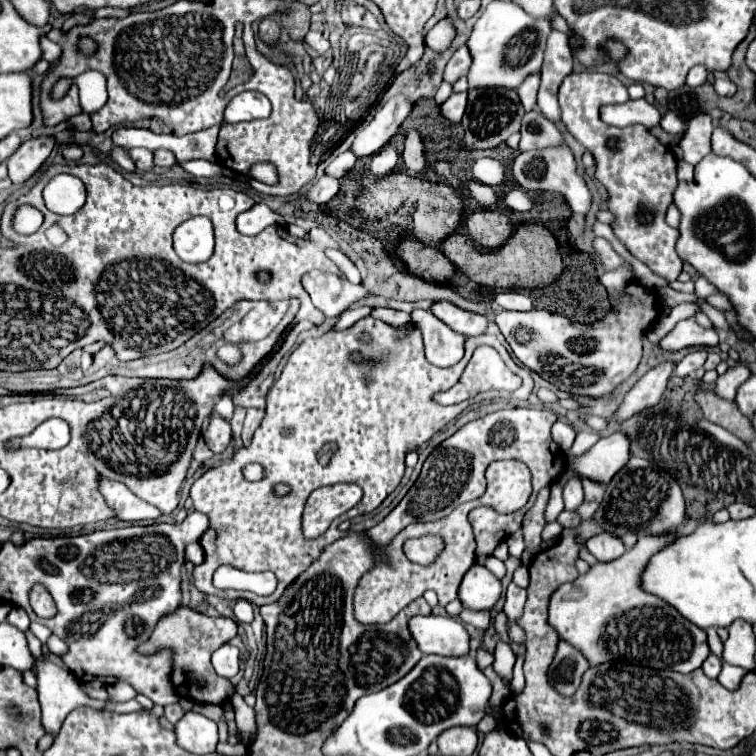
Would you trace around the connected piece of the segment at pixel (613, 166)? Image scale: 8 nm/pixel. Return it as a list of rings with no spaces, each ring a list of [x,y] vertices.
[[[583,70],[582,73],[572,73],[568,75],[560,85],[558,91],[558,101],[560,105],[561,117],[568,131],[588,149],[592,151],[596,159],[596,179],[606,187],[610,199],[608,199],[608,209],[616,215],[616,221],[612,223],[612,229],[616,237],[630,249],[630,253],[646,263],[654,273],[666,277],[668,281],[676,281],[676,277],[682,271],[682,259],[676,255],[676,239],[678,231],[668,227],[664,221],[666,209],[672,203],[672,193],[678,185],[676,179],[676,157],[672,155],[670,147],[662,145],[644,125],[630,125],[630,127],[612,127],[606,125],[600,119],[600,107],[602,101],[610,103],[624,103],[628,101],[628,91],[618,79],[616,73],[589,72]]]

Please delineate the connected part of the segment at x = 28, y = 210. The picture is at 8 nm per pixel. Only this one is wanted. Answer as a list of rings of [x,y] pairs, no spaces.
[[[20,207],[16,211],[16,217],[14,217],[14,229],[18,233],[34,233],[38,231],[42,225],[42,215],[38,215],[38,211],[34,207]]]

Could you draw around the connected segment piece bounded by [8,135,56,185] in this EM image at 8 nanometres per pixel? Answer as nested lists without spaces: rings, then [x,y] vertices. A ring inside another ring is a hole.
[[[32,137],[24,141],[16,153],[8,159],[8,177],[14,185],[22,185],[26,179],[30,179],[40,165],[48,159],[51,154],[56,139],[54,137]]]

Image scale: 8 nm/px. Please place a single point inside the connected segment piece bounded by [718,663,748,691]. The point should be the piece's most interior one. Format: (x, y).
(731, 676)

